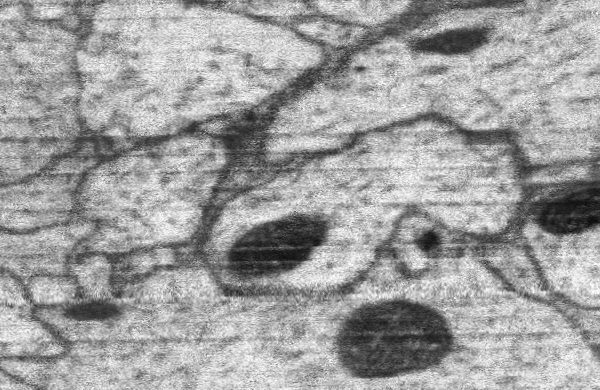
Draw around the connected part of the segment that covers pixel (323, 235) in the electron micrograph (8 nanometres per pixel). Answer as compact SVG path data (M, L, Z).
M426 117L414 123L402 123L400 129L394 125L382 131L370 131L342 151L306 159L298 169L280 171L274 179L240 191L224 201L202 233L200 253L204 265L210 267L228 293L334 295L340 287L354 281L356 275L362 279L376 261L378 247L392 239L396 219L404 213L422 211L430 219L444 223L448 229L462 229L464 233L502 233L516 217L516 209L524 197L516 179L518 173L520 171L510 163L510 143L494 137L482 143L472 141L466 139L462 131L448 123L440 123L438 119Z

